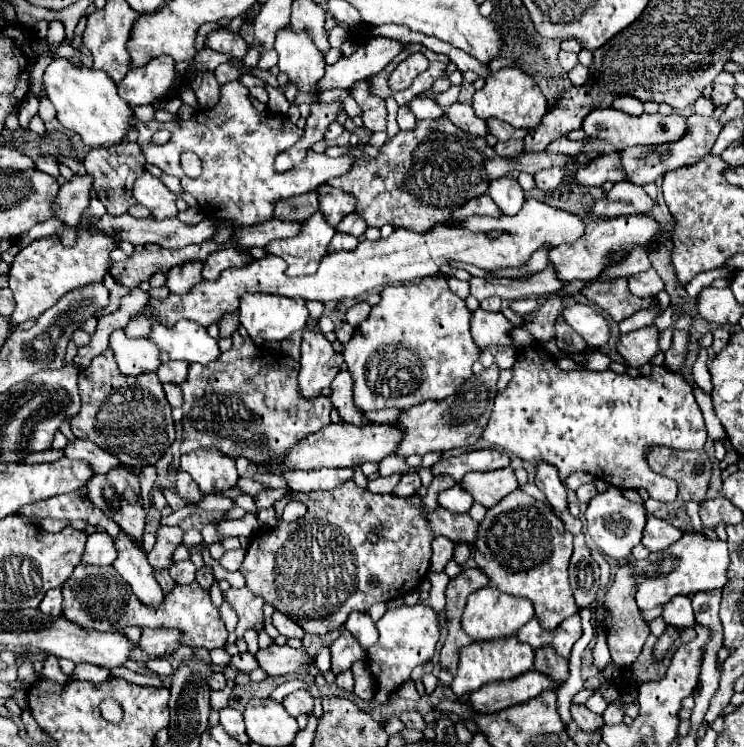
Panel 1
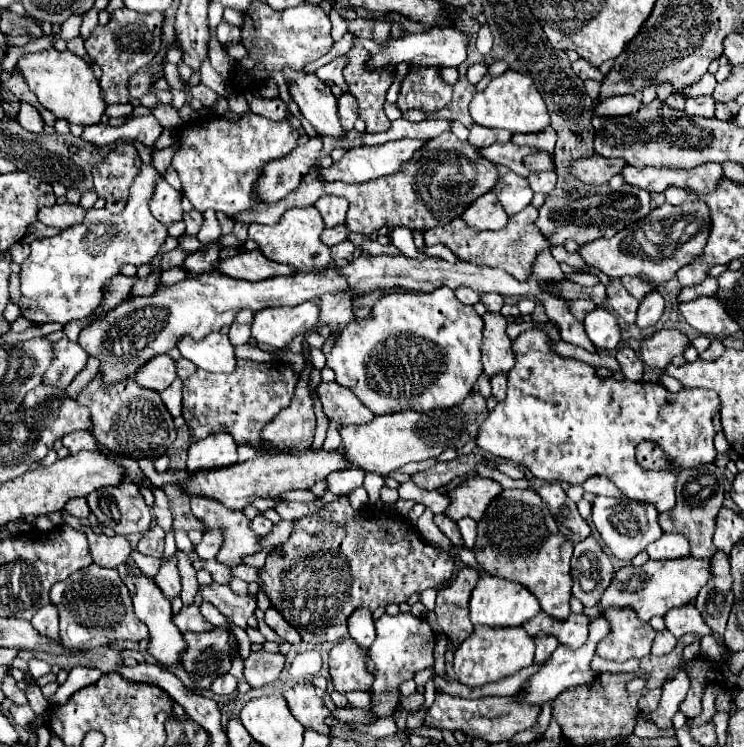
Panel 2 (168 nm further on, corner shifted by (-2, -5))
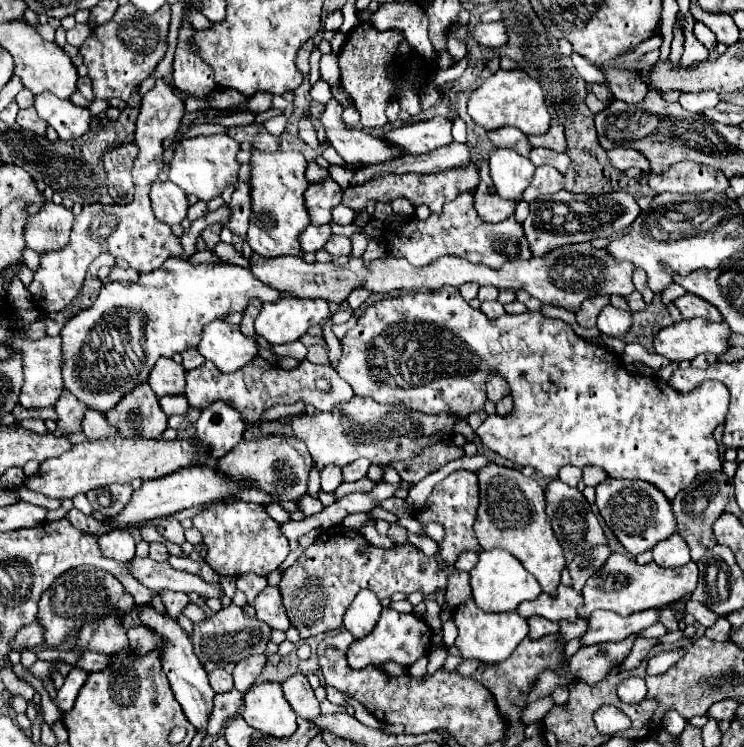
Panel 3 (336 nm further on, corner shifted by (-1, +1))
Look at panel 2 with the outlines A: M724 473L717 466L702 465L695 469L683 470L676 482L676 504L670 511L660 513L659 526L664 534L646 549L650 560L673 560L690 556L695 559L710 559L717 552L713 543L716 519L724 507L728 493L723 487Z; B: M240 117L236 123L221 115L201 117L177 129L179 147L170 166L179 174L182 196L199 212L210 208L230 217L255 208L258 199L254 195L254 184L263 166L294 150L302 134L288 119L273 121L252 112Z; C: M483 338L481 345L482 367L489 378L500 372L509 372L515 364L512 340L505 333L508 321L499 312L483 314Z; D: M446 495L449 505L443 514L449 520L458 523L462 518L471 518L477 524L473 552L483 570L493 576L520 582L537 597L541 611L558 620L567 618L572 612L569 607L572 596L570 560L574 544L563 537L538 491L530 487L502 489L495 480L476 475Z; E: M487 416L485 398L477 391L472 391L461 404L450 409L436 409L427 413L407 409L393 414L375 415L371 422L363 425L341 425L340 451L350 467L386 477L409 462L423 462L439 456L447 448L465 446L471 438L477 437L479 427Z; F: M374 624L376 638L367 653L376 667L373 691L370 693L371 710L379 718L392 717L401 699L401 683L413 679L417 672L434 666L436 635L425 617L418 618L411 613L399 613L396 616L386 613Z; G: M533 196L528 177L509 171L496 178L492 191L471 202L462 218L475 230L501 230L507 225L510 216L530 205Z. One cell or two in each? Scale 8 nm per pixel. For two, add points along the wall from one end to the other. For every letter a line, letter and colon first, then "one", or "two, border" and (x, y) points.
A: two, border (664, 533), (681, 533), (689, 542), (690, 555)
B: one
C: one
D: two, border (501, 488), (499, 493), (486, 506), (478, 522)
E: one
F: one
G: two, border (491, 192), (499, 204), (509, 216)

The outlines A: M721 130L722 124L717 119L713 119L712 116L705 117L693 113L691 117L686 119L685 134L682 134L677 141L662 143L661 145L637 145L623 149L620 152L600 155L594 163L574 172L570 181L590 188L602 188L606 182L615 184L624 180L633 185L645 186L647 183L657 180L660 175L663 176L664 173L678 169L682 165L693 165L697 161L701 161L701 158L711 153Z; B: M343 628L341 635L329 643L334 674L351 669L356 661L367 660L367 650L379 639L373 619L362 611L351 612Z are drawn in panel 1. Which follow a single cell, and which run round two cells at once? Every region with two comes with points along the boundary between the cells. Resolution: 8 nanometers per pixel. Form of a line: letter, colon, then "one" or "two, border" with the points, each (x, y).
A: two, border (619, 152), (620, 167), (626, 179)
B: two, border (344, 629), (355, 639), (366, 650)

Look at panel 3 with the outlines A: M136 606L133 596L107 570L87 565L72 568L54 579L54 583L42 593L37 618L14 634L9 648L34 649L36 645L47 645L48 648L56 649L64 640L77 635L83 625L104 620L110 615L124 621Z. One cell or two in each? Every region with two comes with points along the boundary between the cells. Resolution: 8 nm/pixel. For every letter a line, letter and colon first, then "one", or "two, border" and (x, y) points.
A: two, border (37, 616), (37, 619), (42, 624), (42, 639), (45, 644)

